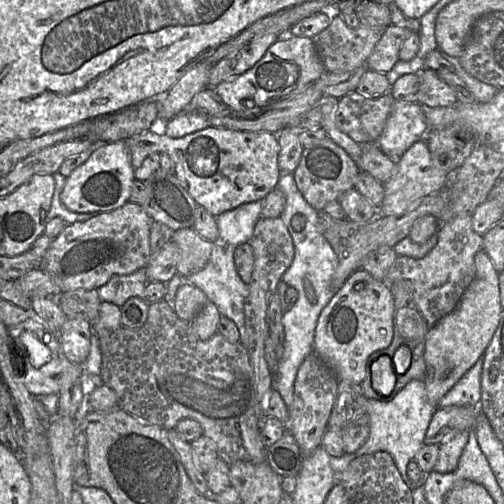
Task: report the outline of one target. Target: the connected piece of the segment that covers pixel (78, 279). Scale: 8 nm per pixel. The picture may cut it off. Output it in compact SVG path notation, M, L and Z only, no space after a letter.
M126 202L121 207L105 213L95 214L84 222L67 224L40 258L40 267L52 276L62 292L98 289L113 275L128 275L145 268L150 260L150 230L154 220L139 204Z

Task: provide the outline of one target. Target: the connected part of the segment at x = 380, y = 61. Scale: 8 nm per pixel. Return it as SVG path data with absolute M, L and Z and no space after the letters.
M389 25L367 59L367 69L389 72L399 60L400 48L411 33L408 28Z

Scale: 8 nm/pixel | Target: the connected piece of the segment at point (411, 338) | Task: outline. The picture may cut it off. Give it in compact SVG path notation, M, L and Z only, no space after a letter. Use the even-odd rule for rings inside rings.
M394 281L389 286L390 292L393 297L394 302L394 333L393 339L390 345L383 350L379 350L374 352L367 361L367 370L366 377L361 382L361 388L365 397L369 400L390 400L392 399L400 390L402 390L410 381L412 380L422 380L424 381L424 377L426 374L426 362L424 359L424 348L425 348L425 340L427 333L429 331L429 327L423 318L421 312L419 311L409 288L403 281ZM401 345L407 345L411 351L411 364L408 371L403 375L397 375L396 384L392 392L388 396L383 396L377 393L372 388L372 379L371 379L371 365L372 363L378 359L380 356L388 356L392 359L396 349Z

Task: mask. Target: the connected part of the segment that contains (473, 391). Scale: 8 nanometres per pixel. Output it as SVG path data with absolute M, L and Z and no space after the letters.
M483 356L439 401L439 407L478 407L481 399L481 373Z

